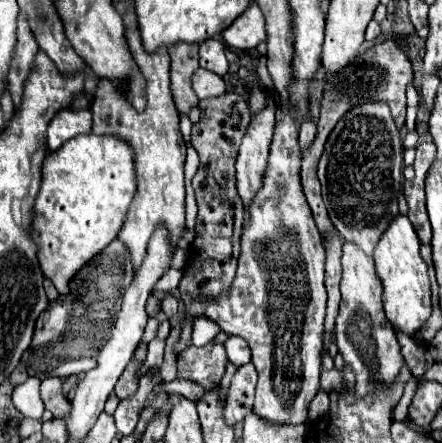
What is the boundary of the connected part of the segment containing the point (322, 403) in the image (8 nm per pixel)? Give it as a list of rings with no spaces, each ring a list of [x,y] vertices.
[[[319,390],[317,396],[315,396],[315,400],[309,406],[309,418],[315,420],[315,418],[323,416],[327,410],[329,410],[329,396],[325,396],[325,392]]]

